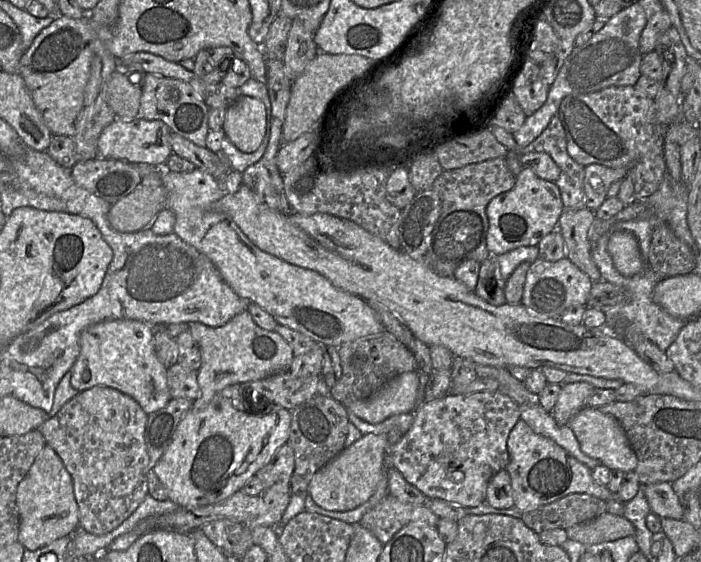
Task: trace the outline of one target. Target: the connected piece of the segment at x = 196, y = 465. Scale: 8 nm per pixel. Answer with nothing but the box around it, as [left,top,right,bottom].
[152,384,291,509]

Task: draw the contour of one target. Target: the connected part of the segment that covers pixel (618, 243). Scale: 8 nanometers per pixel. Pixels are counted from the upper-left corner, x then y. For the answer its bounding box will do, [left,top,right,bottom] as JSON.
[607,232,646,277]

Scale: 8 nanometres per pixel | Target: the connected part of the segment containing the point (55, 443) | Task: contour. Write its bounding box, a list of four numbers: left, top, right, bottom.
[39,386,151,536]

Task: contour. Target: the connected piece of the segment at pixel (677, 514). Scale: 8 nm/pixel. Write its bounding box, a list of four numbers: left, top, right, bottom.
[643,482,684,519]

